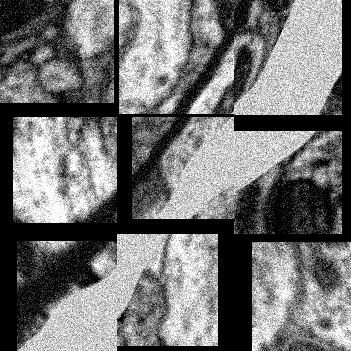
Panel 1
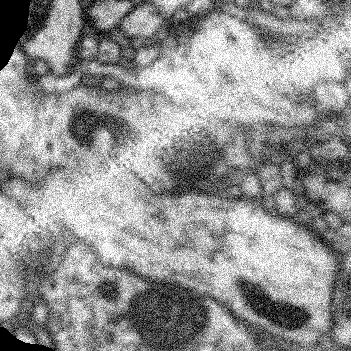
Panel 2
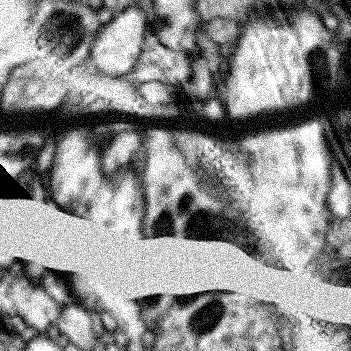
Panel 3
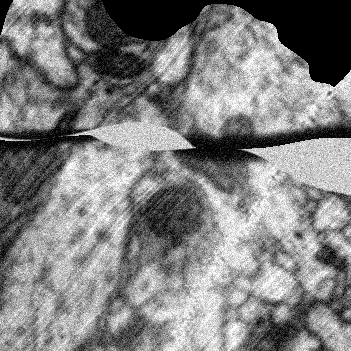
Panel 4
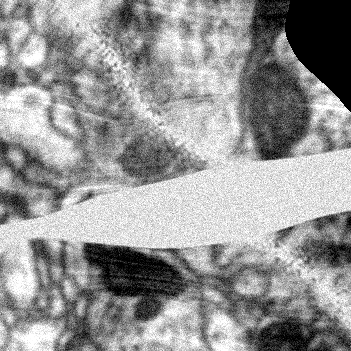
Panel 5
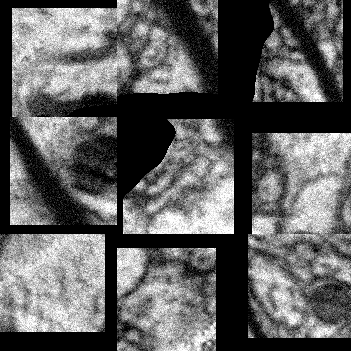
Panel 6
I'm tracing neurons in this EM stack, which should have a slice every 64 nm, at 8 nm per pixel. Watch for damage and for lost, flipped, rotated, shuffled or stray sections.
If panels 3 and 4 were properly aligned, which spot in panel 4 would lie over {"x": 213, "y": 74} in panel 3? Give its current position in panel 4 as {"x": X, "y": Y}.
{"x": 98, "y": 349}

